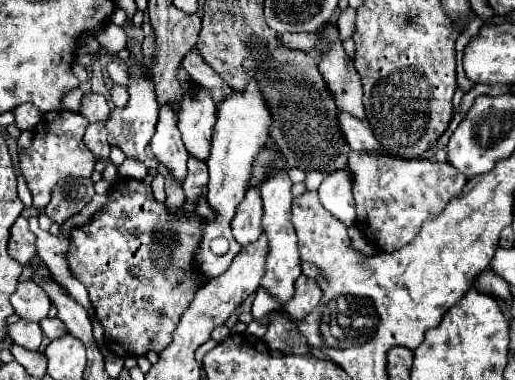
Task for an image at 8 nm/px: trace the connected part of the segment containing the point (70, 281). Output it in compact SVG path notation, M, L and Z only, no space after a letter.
M36 217L28 219L28 223L30 223L30 229L38 237L36 249L38 249L38 255L42 257L42 261L46 263L46 267L50 269L52 279L56 283L60 283L68 291L70 297L74 297L78 303L82 303L90 317L94 317L94 311L92 311L92 305L90 305L88 293L86 293L86 287L72 275L72 271L68 267L68 261L66 261L66 251L70 247L70 237L66 237L62 233L60 235L52 235L48 231L42 231L38 227L38 219Z

